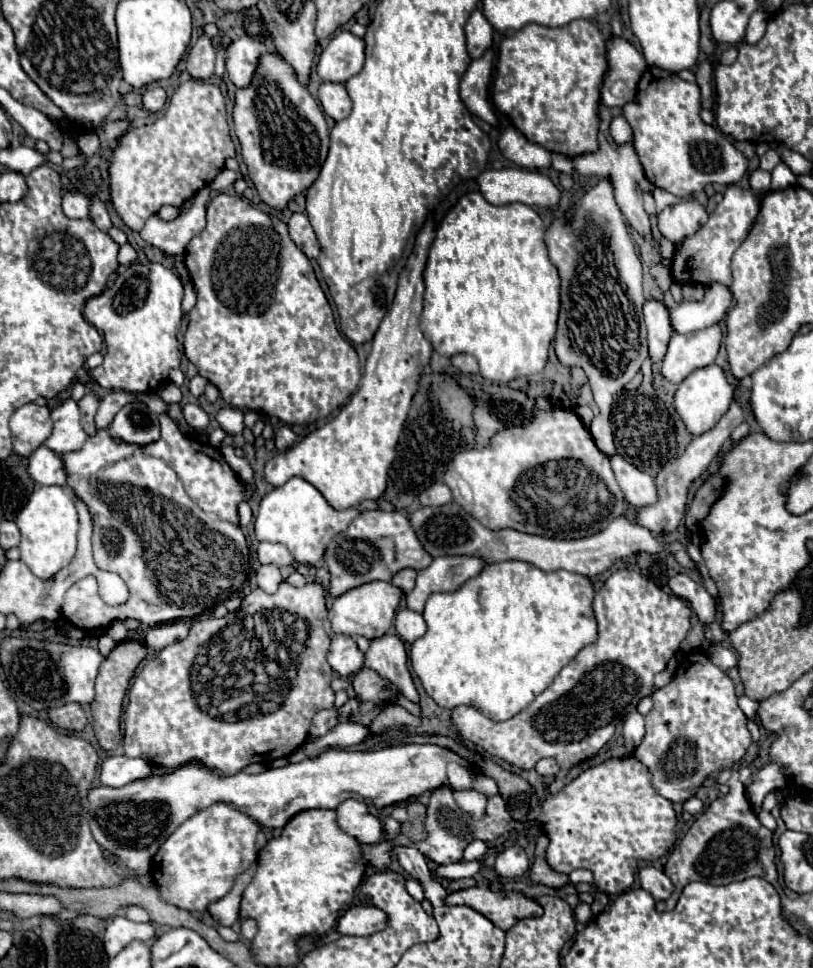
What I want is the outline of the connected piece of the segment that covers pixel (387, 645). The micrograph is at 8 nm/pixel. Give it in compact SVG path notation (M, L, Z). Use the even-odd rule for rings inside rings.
M383 635L371 639L371 647L365 653L365 667L379 673L389 685L397 687L405 699L419 703L419 695L407 669L407 653L399 637Z

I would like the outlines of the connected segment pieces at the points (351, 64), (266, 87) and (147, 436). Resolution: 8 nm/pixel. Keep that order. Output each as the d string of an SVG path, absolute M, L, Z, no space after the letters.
M341 31L323 49L317 63L317 75L323 81L345 83L349 77L363 69L363 61L365 61L363 39L355 37L349 31Z
M275 49L259 57L249 87L235 91L233 125L247 175L263 203L283 209L317 179L329 151L325 115L307 87L297 81L295 69Z
M143 403L125 405L115 415L107 431L115 441L131 445L149 445L161 437L157 415L149 411Z

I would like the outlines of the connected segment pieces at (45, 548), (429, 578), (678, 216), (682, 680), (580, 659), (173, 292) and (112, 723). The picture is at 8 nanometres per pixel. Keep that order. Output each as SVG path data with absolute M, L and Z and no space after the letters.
M35 487L35 493L31 493L27 505L17 515L17 527L21 531L21 561L31 569L31 573L39 579L51 579L55 573L65 569L77 549L77 509L71 497L71 491L67 487Z
M435 557L427 569L417 573L415 589L407 593L407 607L423 611L431 593L459 589L467 579L477 577L485 565L487 561L483 561L483 557Z
M685 199L677 205L669 205L657 215L659 231L671 243L679 243L683 237L697 233L705 223L707 223L707 211L695 199Z
M689 653L669 685L653 695L653 709L645 717L645 737L633 751L651 773L651 785L671 803L685 803L715 771L729 769L751 745L747 717L737 705L735 685L707 655Z
M621 569L615 571L595 593L593 617L597 621L597 633L599 633L597 641L585 645L575 655L575 659L561 669L561 673L555 677L551 687L547 687L527 709L517 713L513 719L501 723L501 721L491 721L471 705L455 707L453 723L459 729L459 733L465 739L473 741L475 745L483 747L487 753L503 759L505 763L521 771L535 769L537 761L543 757L557 759L557 765L561 769L571 769L573 765L593 757L613 737L621 717L631 713L631 699L635 709L643 697L653 693L653 677L665 669L665 663L677 653L681 641L689 631L691 609L687 601L675 595L667 595L655 583L647 581L641 573Z
M133 263L129 267L119 267L115 283L109 289L105 289L101 295L91 297L83 307L83 317L103 333L107 345L105 361L97 369L93 369L93 379L103 389L109 391L137 393L137 391L157 389L159 383L167 379L169 371L179 367L181 355L177 347L177 333L183 319L181 301L183 301L183 285L179 277L171 269L163 267L161 263L147 263L147 265Z
M121 641L115 645L115 649L109 653L109 657L101 663L99 675L95 681L95 699L91 703L91 715L93 715L93 729L99 745L103 749L115 749L122 740L122 732L119 729L119 719L123 712L123 699L129 688L129 679L133 677L137 665L147 657L147 647L137 641Z

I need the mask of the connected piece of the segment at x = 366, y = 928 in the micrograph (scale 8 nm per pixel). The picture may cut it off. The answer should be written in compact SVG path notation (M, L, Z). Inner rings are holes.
M349 907L337 923L341 935L373 935L387 927L387 915L377 907Z

